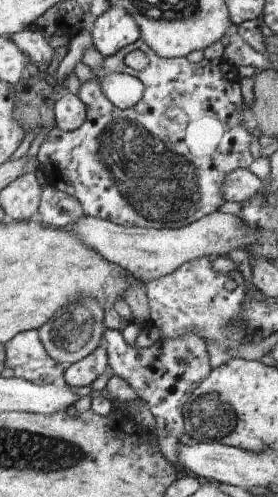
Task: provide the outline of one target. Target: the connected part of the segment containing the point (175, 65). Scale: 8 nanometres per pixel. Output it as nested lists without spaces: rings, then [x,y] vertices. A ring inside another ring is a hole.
[[[142,38],[131,45],[127,45],[127,47],[123,48],[119,53],[106,57],[103,67],[105,67],[107,71],[123,71],[123,73],[129,73],[139,77],[145,86],[143,99],[140,99],[139,103],[129,110],[117,107],[117,105],[103,93],[101,77],[99,77],[97,71],[92,69],[92,76],[88,82],[82,84],[78,92],[78,95],[82,97],[89,108],[86,122],[75,131],[63,132],[58,126],[52,128],[45,137],[45,140],[41,143],[37,159],[39,160],[40,168],[45,171],[48,176],[49,184],[79,199],[81,205],[83,205],[85,216],[111,220],[113,223],[128,228],[141,226],[144,228],[179,229],[186,225],[191,225],[209,214],[214,214],[226,200],[226,196],[223,195],[223,183],[227,181],[227,177],[229,177],[233,171],[247,168],[255,161],[255,159],[253,159],[253,153],[251,153],[251,141],[258,136],[258,133],[256,130],[249,131],[249,129],[245,127],[246,125],[241,125],[243,115],[239,109],[245,106],[243,103],[242,82],[239,75],[233,71],[233,67],[227,65],[227,61],[223,57],[203,59],[197,63],[187,61],[186,58],[163,58],[158,53],[155,53],[153,48],[149,47],[147,41]],[[135,49],[143,49],[143,51],[149,55],[149,59],[151,59],[151,61],[149,61],[149,67],[143,71],[137,71],[125,63],[127,53],[131,53],[131,51],[135,51]]]

